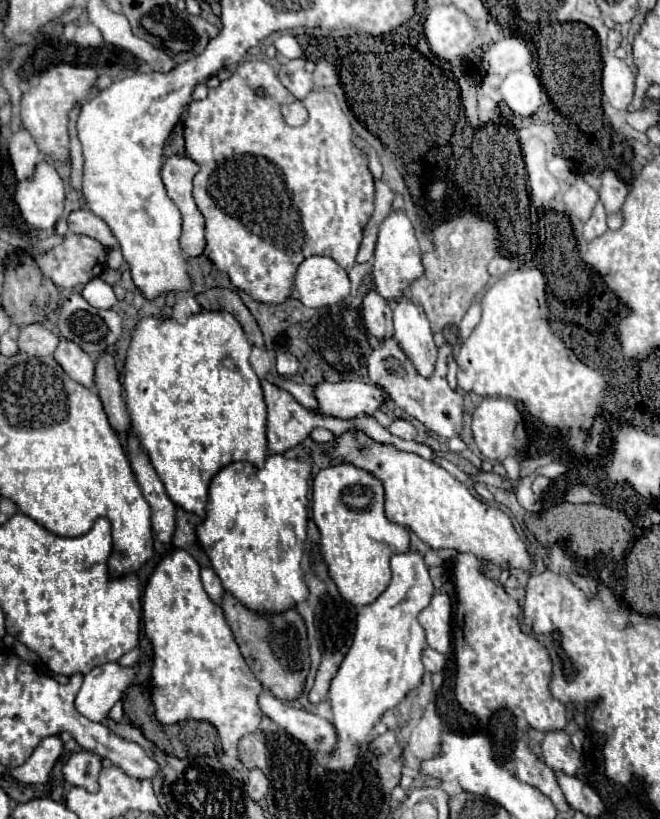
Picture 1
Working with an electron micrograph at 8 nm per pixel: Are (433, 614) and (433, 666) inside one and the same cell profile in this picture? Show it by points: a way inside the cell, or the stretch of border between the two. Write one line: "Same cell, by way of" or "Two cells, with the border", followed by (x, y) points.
Two cells, with the border (428, 647), (431, 647), (433, 650), (436, 650), (441, 654), (450, 656)

